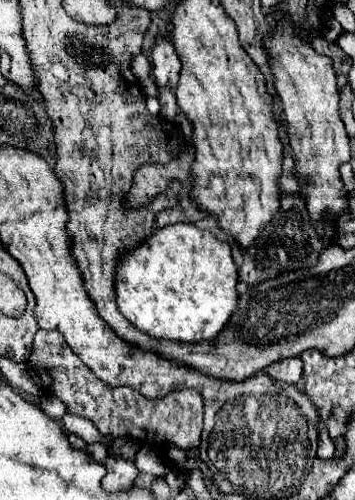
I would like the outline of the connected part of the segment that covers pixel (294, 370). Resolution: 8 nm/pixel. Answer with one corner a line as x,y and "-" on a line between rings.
293,357
293,359
283,359
281,363
273,363
267,367
267,375
271,379
279,379
279,381
287,381
291,385
297,385
301,381
301,371
303,371
303,361
301,357

